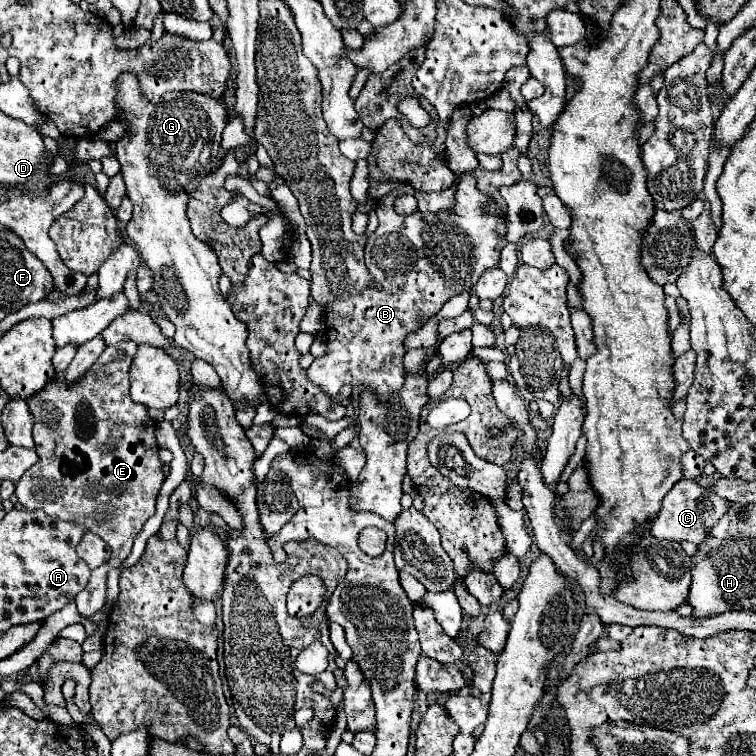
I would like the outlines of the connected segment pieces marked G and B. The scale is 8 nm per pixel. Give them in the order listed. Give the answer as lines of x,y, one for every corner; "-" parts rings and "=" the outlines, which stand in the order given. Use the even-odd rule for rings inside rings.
122,72
122,76
116,80
116,88
116,106
120,110
120,120
128,126
126,134
116,142
116,158
122,166
120,172
126,184
126,196
134,206
134,216
126,224
126,234
134,242
136,250
142,254
146,266
154,272
154,292
160,300
164,314
176,326
174,342
176,346
192,352
196,358
202,358
214,366
220,376
222,388
230,396
230,400
246,400
250,406
258,406
264,392
262,382
250,368
250,350
246,348
248,328
242,320
234,316
232,308
228,306
218,288
218,278
222,274
222,268
218,266
218,256
210,250
208,244
204,244
192,234
186,216
186,206
192,190
216,162
212,158
220,150
222,130
228,124
226,106
222,104
222,100
194,92
178,92
178,102
150,104
140,94
140,84
134,72
=
470,172
456,174
454,178
456,194
454,194
454,208
450,212
438,212
438,214
398,214
394,210
394,200
402,194
414,194
414,188
406,184
398,190
392,190
388,196
380,198
376,204
376,216
378,216
378,228
368,236
366,240
366,268
372,274
370,288
366,292
360,292
348,300
334,300
326,304
326,338
328,338
328,354
322,358
316,358
312,366
306,370
308,378
322,386
322,390
328,396
338,396
338,390
344,384
358,386
362,384
366,390
374,390
382,402
388,400
392,392
398,392
404,386
404,366
402,358
406,354
404,350
404,338
408,332
420,328
420,320
432,318
444,302
448,302
452,296
470,292
472,284
478,282
478,276
482,276
482,270
494,268
500,262
500,250
506,246
506,218
504,214
488,214
488,200
490,196
484,196
476,188
476,180

